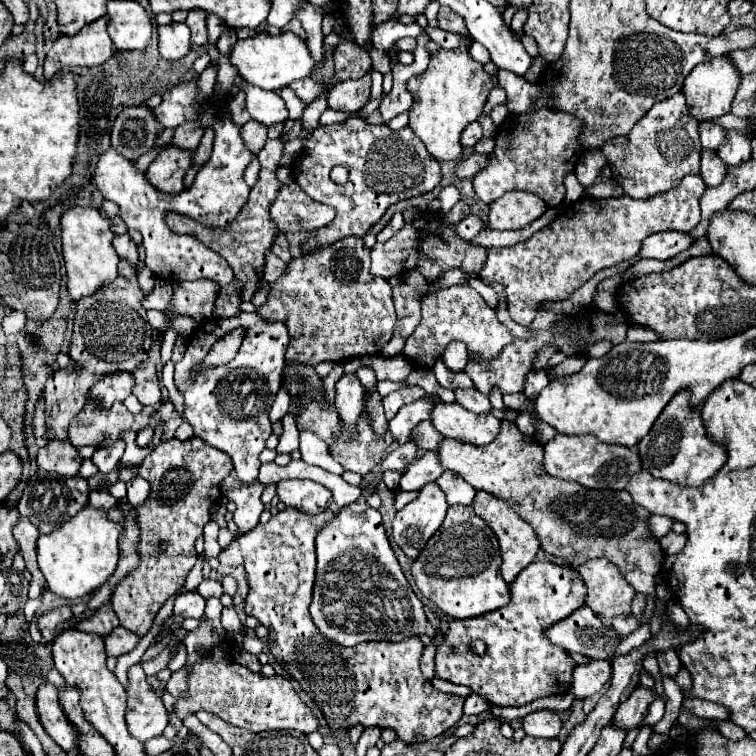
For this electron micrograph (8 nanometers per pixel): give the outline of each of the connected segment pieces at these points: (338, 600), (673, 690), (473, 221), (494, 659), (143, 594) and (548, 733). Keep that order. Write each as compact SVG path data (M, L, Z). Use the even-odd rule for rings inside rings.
M364 491L360 499L356 499L352 505L338 511L334 521L330 521L316 537L316 553L318 553L318 569L316 569L316 583L314 583L314 595L310 603L310 615L314 619L314 625L320 629L324 637L338 645L358 645L364 641L404 641L408 637L428 635L436 637L436 631L428 623L422 601L414 595L410 589L400 563L388 543L388 537L384 533L382 517L376 509L366 507L366 497L370 491Z
M666 677L666 679L664 679L664 685L666 685L666 697L668 697L668 701L670 701L670 707L666 707L666 713L670 713L672 717L678 717L684 695L682 695L680 687L676 685L676 681L674 681L672 677Z
M468 215L466 219L462 219L458 225L456 225L456 233L458 233L458 237L462 237L462 239L474 239L480 231L484 231L486 229L486 225L484 225L484 221L480 219L480 217L476 217L476 215Z
M534 561L530 563L512 583L512 601L492 613L486 613L482 617L470 617L464 621L452 621L450 629L444 635L442 645L436 651L436 677L460 683L470 687L474 693L482 695L494 705L526 705L532 703L538 697L548 697L548 695L558 695L566 693L572 681L572 669L576 663L568 657L568 653L562 647L552 645L542 631L550 627L552 623L568 617L572 611L576 611L580 605L584 605L586 599L586 585L582 577L578 575L576 567L570 565L558 565L552 561ZM474 639L482 639L486 643L486 653L476 655L470 651L470 643Z
M198 437L180 441L180 439L168 439L162 441L160 445L154 447L154 451L140 463L138 475L150 481L150 495L148 499L136 507L138 511L138 525L140 525L140 557L142 563L138 569L134 569L112 593L112 607L120 619L120 625L134 631L136 635L146 635L148 629L152 627L152 621L158 613L158 609L174 595L178 595L186 583L188 573L192 571L198 553L194 551L194 541L202 535L204 525L210 521L210 507L214 503L220 503L222 493L220 493L220 483L224 477L232 473L232 459L218 451L216 447L210 447ZM162 543L166 543L166 549L162 551Z
M532 711L522 719L522 727L526 735L532 737L558 737L562 729L562 719L558 717L556 711Z

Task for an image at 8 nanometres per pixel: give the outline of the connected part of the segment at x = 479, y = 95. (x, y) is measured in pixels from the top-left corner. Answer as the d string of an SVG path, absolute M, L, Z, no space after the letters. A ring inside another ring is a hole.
M458 47L458 49L440 49L436 55L430 57L430 65L422 75L410 77L408 81L408 91L414 95L414 105L410 109L410 129L424 141L426 149L430 151L430 155L438 161L462 161L462 143L460 143L460 135L462 131L478 119L478 115L482 113L490 91L494 89L492 85L492 77L482 69L482 63L474 61L468 55L468 47Z

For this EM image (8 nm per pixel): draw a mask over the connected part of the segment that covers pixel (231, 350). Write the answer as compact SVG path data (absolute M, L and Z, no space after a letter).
M234 329L230 333L226 333L224 337L220 337L214 347L210 349L210 353L206 355L206 359L202 361L202 365L206 367L216 367L216 365L226 365L240 349L244 337L244 329Z

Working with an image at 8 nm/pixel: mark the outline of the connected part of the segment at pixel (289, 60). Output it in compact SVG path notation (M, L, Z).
M282 31L278 35L258 33L252 39L238 41L232 47L230 63L238 69L238 75L244 81L248 81L250 85L256 85L260 89L268 89L268 91L280 91L280 89L288 87L292 81L298 81L298 79L312 75L316 69L314 57L310 55L306 41L290 31Z

